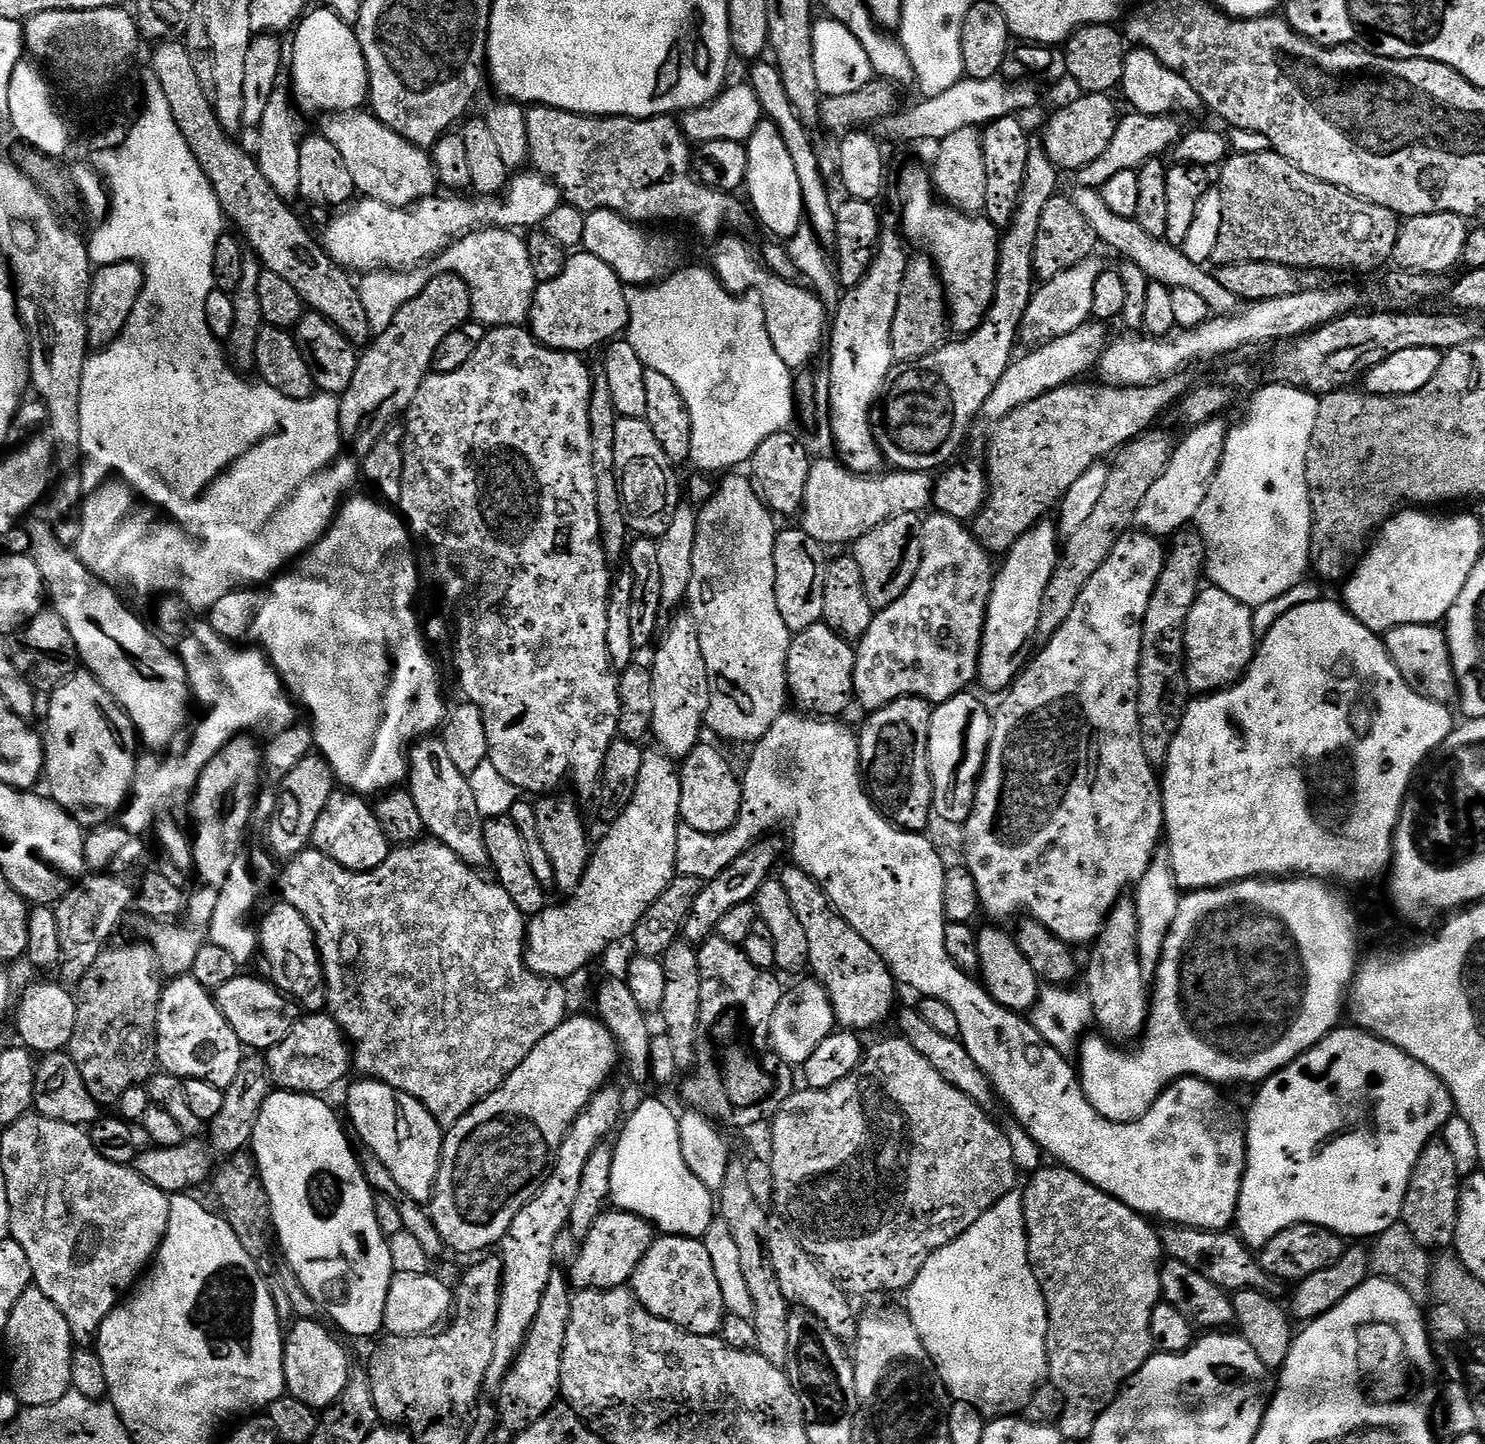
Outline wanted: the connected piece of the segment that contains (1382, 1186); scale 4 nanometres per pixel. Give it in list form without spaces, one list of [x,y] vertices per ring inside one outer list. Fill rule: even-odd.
[[[1355,1026],[1344,1027],[1337,1027],[1335,1032],[1322,1038],[1310,1050],[1302,1053],[1297,1060],[1290,1062],[1282,1070],[1278,1070],[1263,1081],[1259,1085],[1260,1093],[1257,1094],[1252,1109],[1247,1109],[1248,1161],[1244,1167],[1244,1181],[1236,1207],[1234,1228],[1240,1239],[1253,1250],[1264,1248],[1266,1242],[1274,1238],[1274,1234],[1295,1224],[1317,1224],[1323,1228],[1331,1228],[1341,1238],[1349,1238],[1348,1236],[1375,1238],[1380,1233],[1390,1230],[1390,1226],[1394,1226],[1401,1219],[1400,1211],[1404,1205],[1408,1183],[1422,1150],[1427,1144],[1432,1143],[1434,1134],[1439,1133],[1442,1126],[1448,1124],[1450,1120],[1448,1088],[1425,1064],[1418,1062],[1411,1054],[1403,1052],[1398,1046],[1372,1035],[1371,1032],[1363,1032]]]

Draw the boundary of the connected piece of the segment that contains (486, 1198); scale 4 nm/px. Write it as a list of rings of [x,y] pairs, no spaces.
[[[592,1014],[589,1016],[569,1015],[553,1032],[546,1034],[546,1038],[542,1038],[542,1042],[538,1042],[538,1046],[534,1046],[534,1050],[530,1050],[530,1054],[526,1054],[526,1062],[522,1062],[522,1066],[518,1066],[518,1070],[514,1070],[514,1074],[510,1074],[510,1078],[506,1078],[503,1086],[494,1090],[494,1094],[490,1094],[481,1104],[470,1109],[457,1124],[447,1129],[440,1159],[440,1173],[436,1179],[436,1189],[430,1205],[432,1221],[434,1226],[438,1226],[438,1234],[444,1239],[445,1249],[452,1251],[453,1248],[456,1252],[481,1251],[480,1253],[483,1253],[488,1250],[483,1250],[483,1248],[488,1248],[491,1244],[492,1247],[499,1245],[500,1241],[504,1239],[506,1230],[510,1230],[510,1222],[514,1222],[514,1218],[518,1218],[518,1210],[522,1210],[522,1206],[526,1206],[526,1202],[530,1202],[538,1189],[543,1186],[545,1178],[552,1170],[556,1151],[562,1146],[570,1126],[578,1118],[578,1114],[582,1114],[582,1110],[588,1105],[590,1098],[594,1098],[597,1090],[605,1087],[611,1081],[608,1079],[611,1078],[612,1071],[618,1068],[621,1060],[620,1049],[616,1047],[616,1039],[612,1037],[610,1029],[603,1021]]]

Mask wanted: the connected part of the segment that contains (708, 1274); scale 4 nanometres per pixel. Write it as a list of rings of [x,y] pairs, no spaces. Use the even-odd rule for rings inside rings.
[[[667,1234],[653,1239],[646,1258],[642,1258],[638,1270],[634,1270],[630,1290],[647,1312],[674,1326],[688,1329],[690,1334],[717,1335],[724,1322],[726,1309],[721,1287],[703,1239]]]

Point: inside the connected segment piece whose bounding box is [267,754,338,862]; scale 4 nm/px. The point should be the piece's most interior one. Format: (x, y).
(304, 792)

